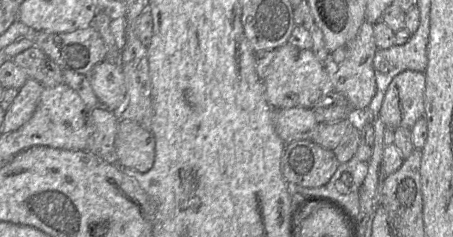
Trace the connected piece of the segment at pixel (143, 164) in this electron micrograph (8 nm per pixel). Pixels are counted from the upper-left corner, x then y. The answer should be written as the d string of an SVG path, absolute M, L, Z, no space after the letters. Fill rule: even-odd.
M120 118L115 138L118 165L138 172L148 172L155 160L155 139L139 123Z

